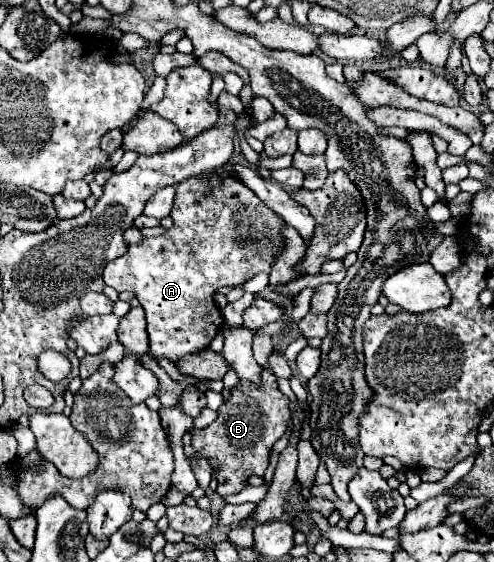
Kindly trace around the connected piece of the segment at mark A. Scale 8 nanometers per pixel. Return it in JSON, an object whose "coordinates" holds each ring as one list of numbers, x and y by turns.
{"coordinates":[[195,177,179,183,171,211,173,227,167,229,159,237,145,237,137,245,129,245,125,257,117,257,117,261,107,263,103,269,105,285,113,287,115,291,133,291,139,299,141,307,147,315,147,333,149,333,149,347,151,355,167,357,171,363,177,363,189,353,201,353,209,347,211,339,223,327,223,317,219,307,215,305,213,297,223,285,241,285,259,271,269,273,273,265,273,253,277,253,277,245,281,245,281,223,283,219,277,217,263,201,257,201,255,193,249,193,237,181,229,181,221,193,205,195,205,185,195,181]]}

